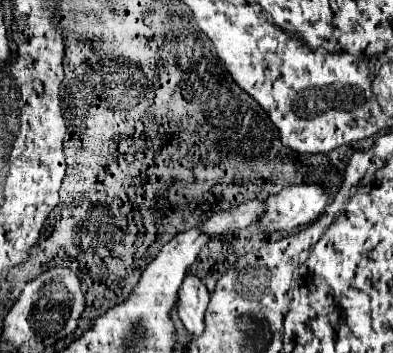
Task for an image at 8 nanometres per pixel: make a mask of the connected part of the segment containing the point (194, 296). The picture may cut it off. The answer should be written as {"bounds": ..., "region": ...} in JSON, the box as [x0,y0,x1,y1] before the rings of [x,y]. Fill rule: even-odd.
{"bounds":[178,272,210,334],"region":[[[188,272],[178,290],[178,316],[190,334],[198,334],[204,328],[204,312],[210,300],[210,292],[204,282]]]}

